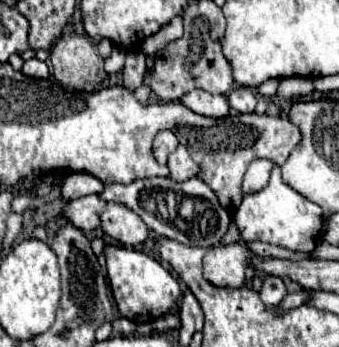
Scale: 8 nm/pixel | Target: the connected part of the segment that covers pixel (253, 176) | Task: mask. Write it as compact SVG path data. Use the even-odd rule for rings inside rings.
M256 159L248 167L243 181L242 191L245 195L262 190L268 184L274 163L267 159Z

